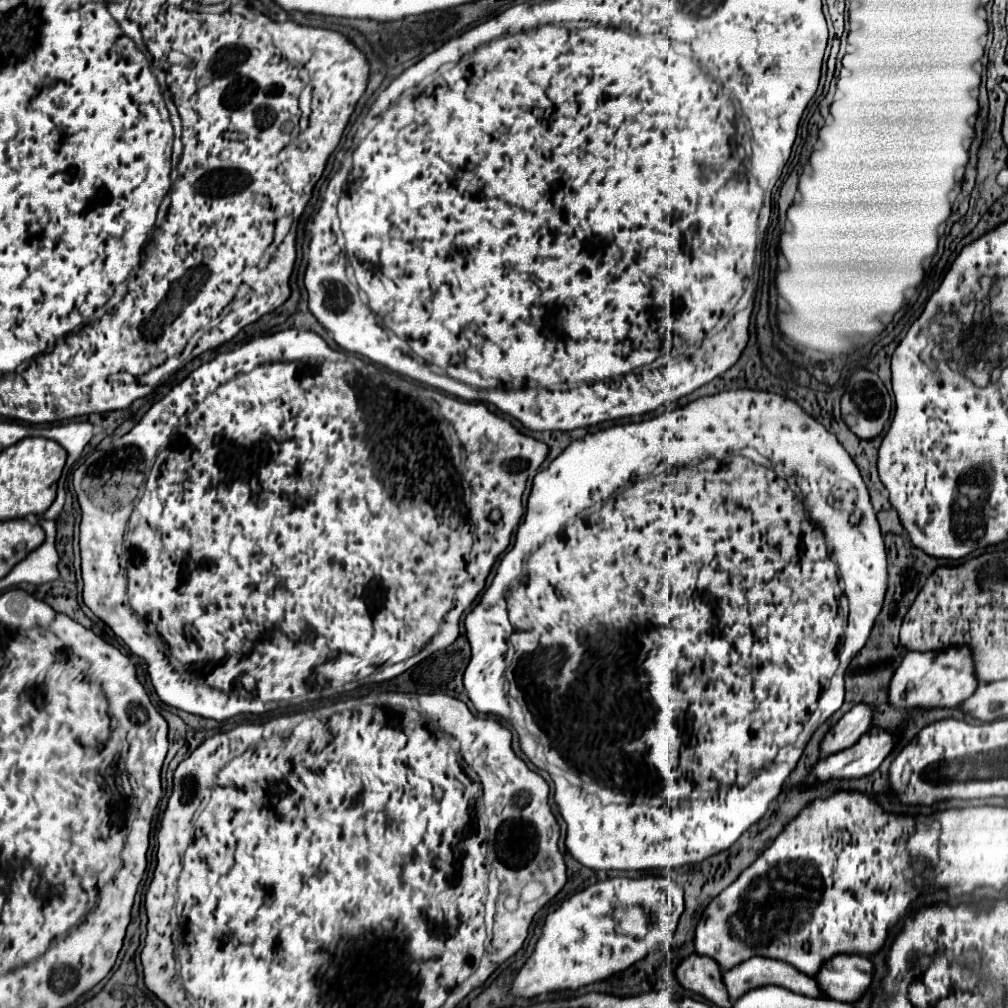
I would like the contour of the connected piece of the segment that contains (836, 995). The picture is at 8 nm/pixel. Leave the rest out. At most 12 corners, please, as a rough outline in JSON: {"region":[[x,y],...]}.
{"region":[[834,956],[814,976],[828,998],[858,1002],[872,984],[866,956]]}

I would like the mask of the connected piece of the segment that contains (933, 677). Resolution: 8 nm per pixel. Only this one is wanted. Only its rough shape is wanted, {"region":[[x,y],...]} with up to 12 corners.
{"region":[[970,648],[908,652],[898,708],[954,708],[980,682]]}

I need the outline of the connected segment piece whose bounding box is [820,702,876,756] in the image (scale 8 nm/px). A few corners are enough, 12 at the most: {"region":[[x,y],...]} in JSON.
{"region":[[856,704],[824,736],[822,754],[836,754],[870,730],[874,706]]}

